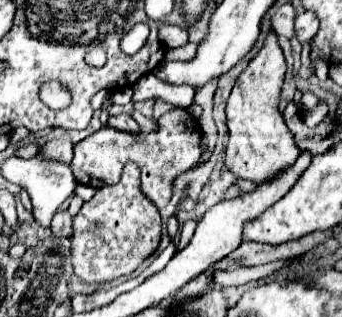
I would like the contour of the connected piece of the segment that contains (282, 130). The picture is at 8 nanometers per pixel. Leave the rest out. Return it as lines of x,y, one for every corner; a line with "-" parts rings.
273,31
267,35
265,45
277,45
277,49
261,47
261,51
247,65
247,69
237,77
225,107
227,127
229,127
225,167
237,177
249,179
253,183
263,183
267,179
273,179
281,169
289,167
289,163
295,163
299,155
293,135
279,111
281,85
285,79
285,59

